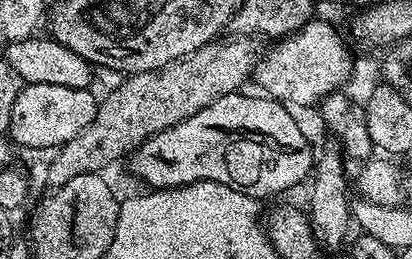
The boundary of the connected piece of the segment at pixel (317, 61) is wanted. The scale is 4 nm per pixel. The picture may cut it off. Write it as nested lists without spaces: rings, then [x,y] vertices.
[[[321,17],[305,23],[299,31],[279,38],[270,52],[263,54],[252,76],[253,82],[263,87],[271,99],[289,105],[291,108],[310,107],[321,104],[331,93],[345,88],[346,78],[354,67],[354,59],[342,40],[342,35]]]

